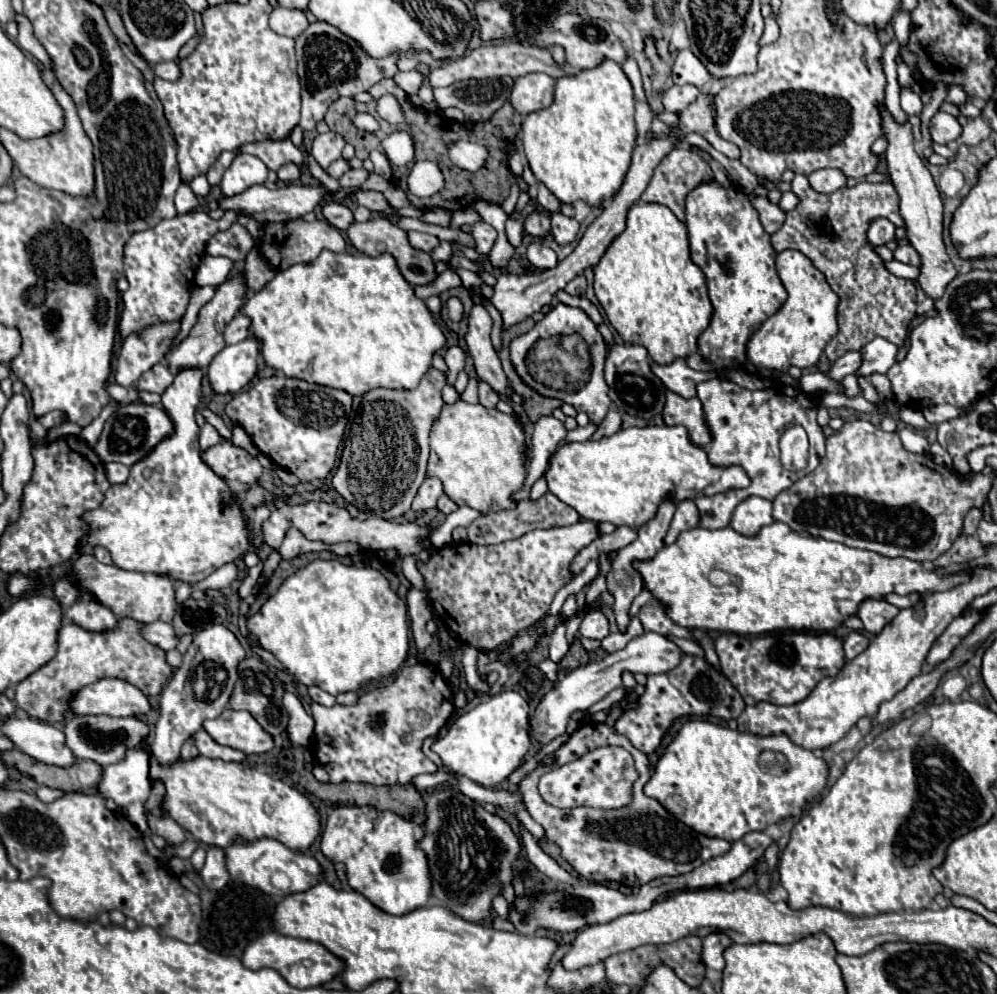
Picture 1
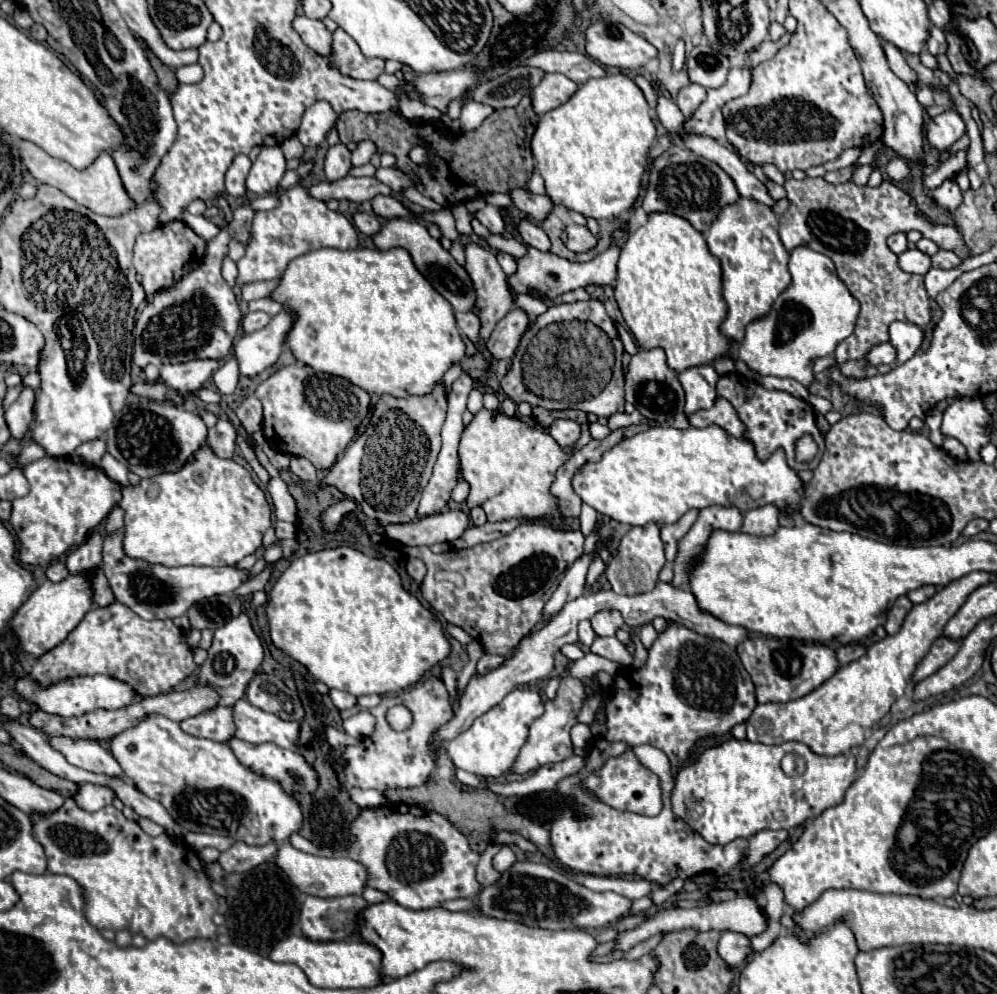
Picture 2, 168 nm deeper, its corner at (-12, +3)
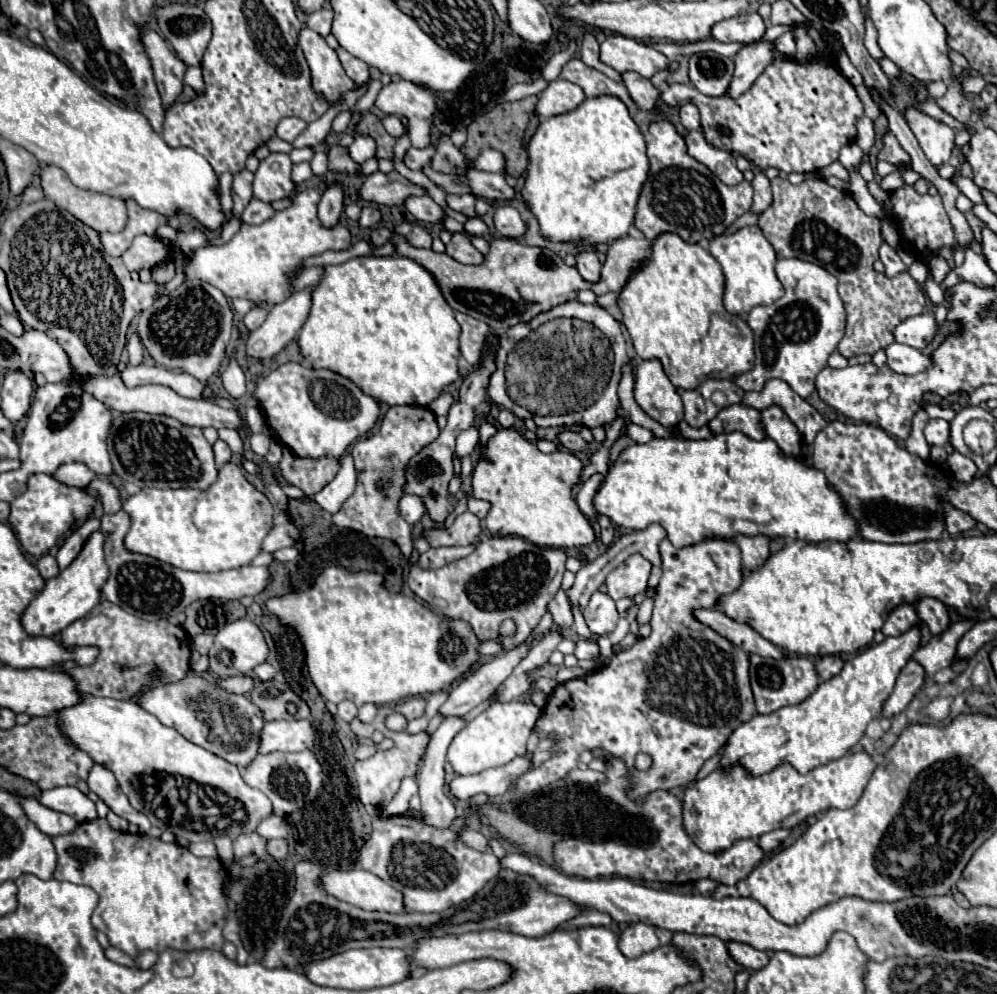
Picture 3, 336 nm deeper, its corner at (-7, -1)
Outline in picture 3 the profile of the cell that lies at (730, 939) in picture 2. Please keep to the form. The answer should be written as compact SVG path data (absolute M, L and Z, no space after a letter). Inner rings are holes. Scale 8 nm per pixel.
M728 942L728 952L738 964L746 966L748 970L760 970L770 960L770 956L766 952L760 952L760 950L752 948L748 944L742 944L742 942Z

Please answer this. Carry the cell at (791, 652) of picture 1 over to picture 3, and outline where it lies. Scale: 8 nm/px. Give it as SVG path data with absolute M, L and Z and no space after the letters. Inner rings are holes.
M752 654L750 656L750 680L752 680L752 692L754 692L758 714L772 714L782 706L800 704L818 686L818 674L816 674L812 660L802 658L802 656L788 656L784 660L772 660L772 658L762 658L762 656Z

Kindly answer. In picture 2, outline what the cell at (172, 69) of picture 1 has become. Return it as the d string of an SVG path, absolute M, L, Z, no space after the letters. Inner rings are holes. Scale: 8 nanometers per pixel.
M187 64L175 70L175 76L179 82L187 82L187 84L195 84L203 78L203 68L199 64Z

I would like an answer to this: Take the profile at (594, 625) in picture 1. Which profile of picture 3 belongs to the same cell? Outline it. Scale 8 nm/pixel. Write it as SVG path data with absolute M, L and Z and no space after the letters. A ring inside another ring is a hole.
M594 592L586 610L584 610L584 620L586 620L588 628L596 636L602 636L616 628L618 618L620 616L616 612L616 602L604 592Z

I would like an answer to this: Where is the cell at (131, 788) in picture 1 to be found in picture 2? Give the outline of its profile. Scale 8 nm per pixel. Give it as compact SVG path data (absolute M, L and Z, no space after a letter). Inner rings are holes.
M83 784L81 790L73 796L77 800L77 804L89 812L101 810L103 806L111 804L115 800L113 796L113 788L109 786L99 786L99 784Z

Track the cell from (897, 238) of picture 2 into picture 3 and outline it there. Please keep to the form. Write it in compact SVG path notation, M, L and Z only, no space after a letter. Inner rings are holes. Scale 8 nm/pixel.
M882 244L882 246L880 246L880 260L882 260L882 264L884 264L884 276L888 276L888 278L894 278L894 276L898 276L900 272L906 270L906 266L904 266L904 262L898 258L896 250L890 248L888 244Z

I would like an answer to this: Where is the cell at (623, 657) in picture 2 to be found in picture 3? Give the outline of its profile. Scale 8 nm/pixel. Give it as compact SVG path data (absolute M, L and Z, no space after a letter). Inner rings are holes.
M576 640L574 656L576 656L578 660L592 660L592 658L600 656L598 644L596 644L596 642L588 642L588 640Z

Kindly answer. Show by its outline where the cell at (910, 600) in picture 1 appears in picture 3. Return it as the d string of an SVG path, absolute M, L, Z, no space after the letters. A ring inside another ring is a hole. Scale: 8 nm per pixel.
M922 598L916 604L916 612L922 618L922 622L928 624L928 628L934 636L938 636L940 632L944 632L950 626L950 616L948 616L946 606L934 598Z

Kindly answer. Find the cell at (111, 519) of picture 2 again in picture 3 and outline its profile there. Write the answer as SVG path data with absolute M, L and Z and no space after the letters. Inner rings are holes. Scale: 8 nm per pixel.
M94 478L92 484L88 484L86 490L88 490L88 492L96 492L98 500L100 500L102 506L104 506L104 512L112 514L112 512L116 512L116 510L122 508L120 492L118 492L118 488L114 486L112 480L108 480L108 478Z

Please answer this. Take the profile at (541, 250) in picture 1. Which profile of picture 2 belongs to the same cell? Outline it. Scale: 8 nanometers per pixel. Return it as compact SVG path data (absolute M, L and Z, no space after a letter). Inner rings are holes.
M521 222L519 228L517 228L521 240L527 244L527 246L533 246L541 252L549 252L551 250L551 240L549 236L541 230L541 226L537 224L531 224L531 222Z

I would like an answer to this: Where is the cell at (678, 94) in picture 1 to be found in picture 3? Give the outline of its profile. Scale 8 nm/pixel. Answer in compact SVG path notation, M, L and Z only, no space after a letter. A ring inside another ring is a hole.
M684 104L680 108L680 120L686 130L698 130L700 128L700 112L694 104Z

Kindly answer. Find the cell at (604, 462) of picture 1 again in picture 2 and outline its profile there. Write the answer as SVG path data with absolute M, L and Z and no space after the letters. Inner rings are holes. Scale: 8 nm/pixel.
M689 426L685 430L647 428L645 432L639 432L631 438L623 438L619 444L607 450L599 462L583 464L577 470L577 476L573 476L571 484L585 504L593 506L599 514L629 526L645 526L647 522L675 524L689 508L701 510L711 504L721 504L721 506L733 504L741 512L747 512L751 508L769 502L777 504L779 508L783 504L791 504L793 508L797 508L803 498L801 480L797 472L793 472L787 466L783 450L773 452L767 462L759 462L751 442L733 438L727 432L723 432L719 426L707 426L707 428Z

